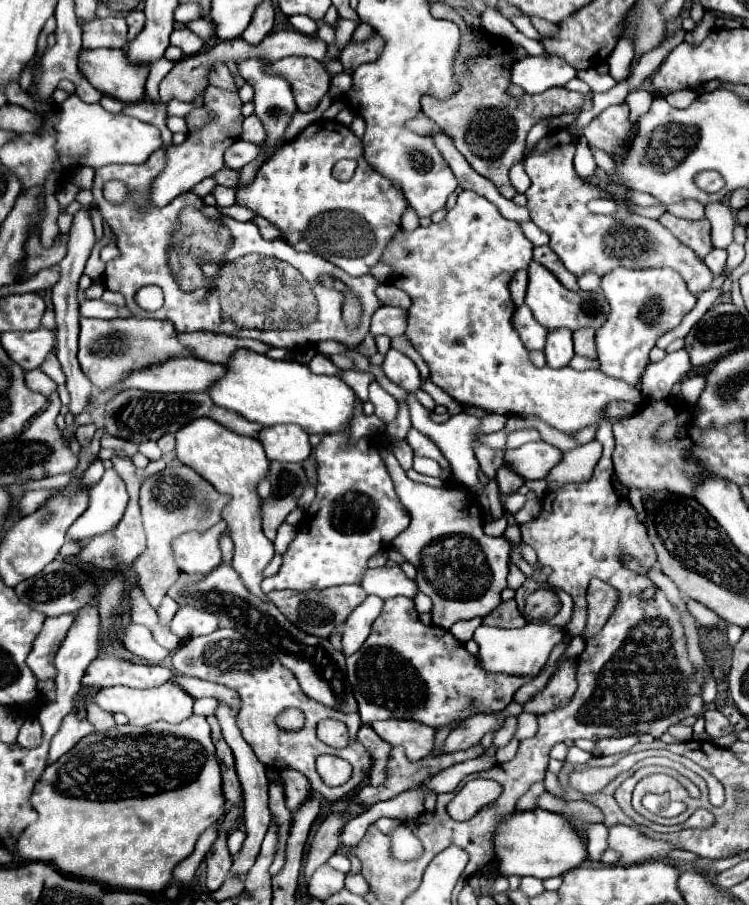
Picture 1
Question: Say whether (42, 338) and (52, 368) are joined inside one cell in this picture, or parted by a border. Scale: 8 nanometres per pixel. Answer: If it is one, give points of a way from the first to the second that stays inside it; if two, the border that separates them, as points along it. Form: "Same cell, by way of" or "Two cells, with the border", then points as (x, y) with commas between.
Two cells, with the border (40, 368), (40, 366), (43, 364), (43, 361), (47, 358), (47, 355), (49, 355), (49, 353), (55, 349)

